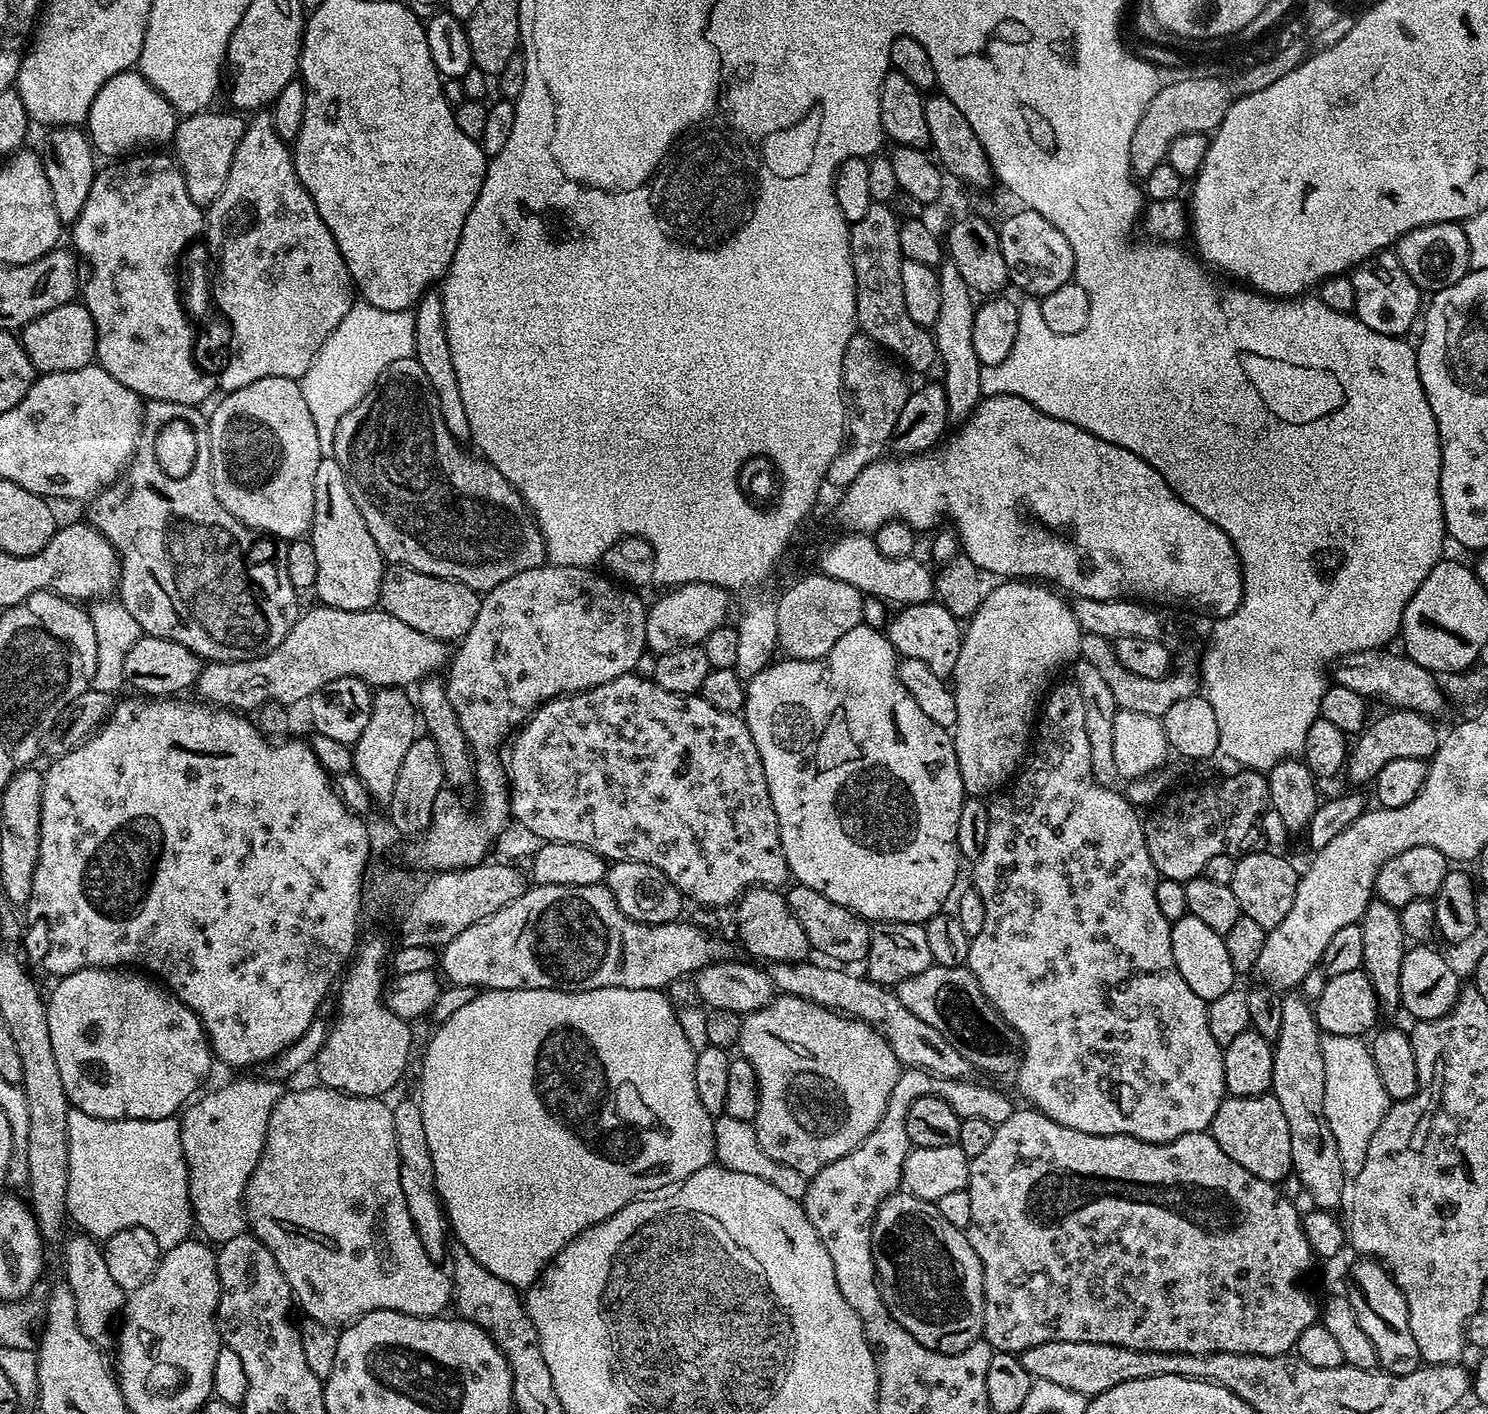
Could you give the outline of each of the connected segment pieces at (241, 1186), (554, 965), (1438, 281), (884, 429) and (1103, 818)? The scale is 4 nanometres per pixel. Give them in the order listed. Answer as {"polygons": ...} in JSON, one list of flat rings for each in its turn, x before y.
{"polygons":[[[236,1080,233,1084,224,1084,206,1093,204,1097,201,1095,193,1099,183,1109,179,1122,182,1154,188,1167,188,1197,195,1227,204,1231,202,1236,205,1241,219,1246,230,1242,230,1238,245,1235,244,1191,264,1149,272,1107,279,1102,285,1091,285,1085,275,1080]],[[603,883,591,884,590,886,546,886,536,884,529,887,510,906,498,910,498,914,490,914,490,918,474,922,474,926,466,926,458,938,454,938,450,943,443,945,442,951,438,956,438,964,442,971,445,981,452,984,461,984,464,988,472,988,477,984,477,989,491,990,522,990,523,988,553,988,563,992,589,992,599,988,625,988,626,990,661,990,667,989,677,981,683,981,693,974,705,968,707,964,712,964,722,960,733,959,732,948,720,936,711,936,708,932,703,932,696,924,684,924,677,922,674,924,640,924,637,920,631,920,622,910,618,910,618,902,610,894,610,890]],[[1438,222,1410,230,1396,241,1394,251,1398,262,1402,262,1402,270,1406,270,1415,284,1428,294,1446,290,1446,286,1454,286,1454,282,1461,280,1472,268,1470,242,1460,222]],[[861,332,852,336,847,343,847,352,842,362,841,392,844,398,845,439,843,447,827,467,825,483,828,486,832,485,837,490,847,488,866,466,883,455,883,448,889,445,910,391,903,372,894,363,876,341]],[[1075,682,1058,684,1043,701,1038,716,1038,735,1031,753,1032,761,1031,756,1027,761,1028,769,1026,764,1010,786,993,795,988,804,986,846,974,861,974,890,986,906,986,923,977,936,971,937,966,966,974,978,978,978,982,994,986,994,998,1014,1002,1014,1004,1021,1020,1035,1022,1055,1014,1079,1017,1090,1029,1100,1025,1101,1035,1111,1070,1130,1082,1130,1082,1134,1129,1136,1151,1144,1165,1144,1186,1134,1208,1132,1214,1122,1214,1114,1218,1114,1218,1106,1226,1098,1223,1047,1214,1042,1214,1034,1210,1034,1206,1001,1198,998,1198,994,1186,986,1186,978,1182,978,1174,962,1172,924,1162,914,1162,910,1158,910,1158,873,1146,846,1144,820,1136,813,1139,812,1137,805,1123,791,1115,792,1115,787,1099,784,1094,778,1090,766,1090,742,1086,739,1086,709,1082,706,1082,694,1078,694]]]}

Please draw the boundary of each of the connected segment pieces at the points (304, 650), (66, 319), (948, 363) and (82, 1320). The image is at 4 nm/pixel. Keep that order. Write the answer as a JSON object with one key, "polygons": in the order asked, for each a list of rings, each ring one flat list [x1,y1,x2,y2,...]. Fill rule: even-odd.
{"polygons":[[[315,607,300,615,290,634,264,656,238,662,205,663,194,685,194,692,200,695,197,697,218,708,252,714,267,704,293,706,299,700,300,703,307,701,326,682,347,676,363,680,376,690,416,686,449,663,450,648,445,641,430,638,414,630,414,626,406,626,394,614,383,610,359,612]],[[82,302,63,304,24,325,19,333,30,362,34,362,37,373,69,372,82,370,96,359,96,327,90,310]],[[944,262,938,268,938,286,942,290,942,303,934,325,934,339,939,363,944,363,942,383,946,390,948,419,963,422,972,415,982,399,980,394,980,369,978,354,974,351,974,314,977,305,972,304,974,293,968,288,965,279,958,272,958,266]],[[87,1234,75,1235,72,1237,69,1235,63,1244,65,1243,65,1279,74,1294,76,1321,82,1334,86,1334,86,1338,90,1342,94,1342,96,1347,101,1350,108,1350,114,1344,114,1321,121,1315,126,1293,119,1288,118,1283,114,1282,110,1275,109,1267,106,1266,103,1247],[112,1319,114,1319,113,1324]]]}

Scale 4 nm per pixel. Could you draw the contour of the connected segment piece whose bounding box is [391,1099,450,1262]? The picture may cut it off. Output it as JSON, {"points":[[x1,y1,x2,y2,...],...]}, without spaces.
{"points":[[415,1099,393,1103,391,1110,394,1118,394,1138,398,1142,402,1194,406,1194,406,1210,410,1210,414,1230,418,1230,422,1246,426,1246,426,1254,431,1260,440,1262,443,1261,444,1247,450,1241,450,1229,448,1218,444,1214,444,1205,440,1203,440,1196,436,1192,434,1162,430,1158,430,1146,426,1146,426,1126,422,1126,422,1110]]}

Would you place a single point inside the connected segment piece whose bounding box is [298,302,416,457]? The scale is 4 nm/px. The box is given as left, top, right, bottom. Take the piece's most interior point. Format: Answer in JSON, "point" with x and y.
{"point":[368,341]}

